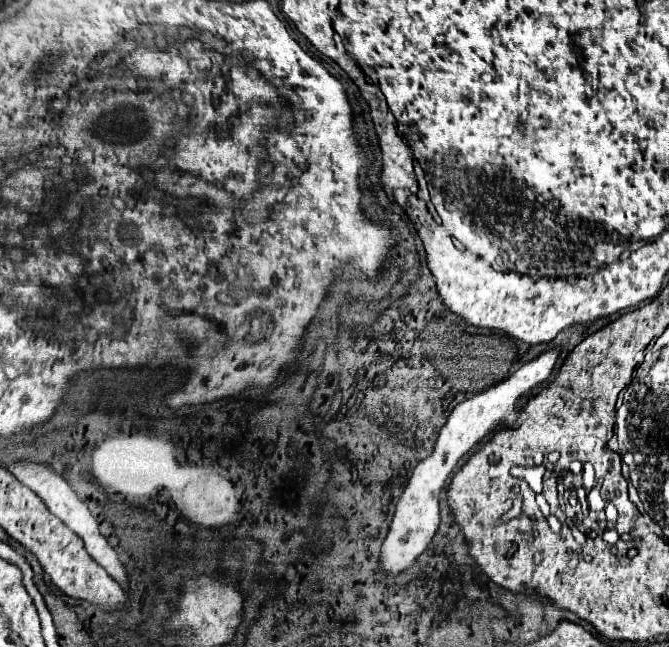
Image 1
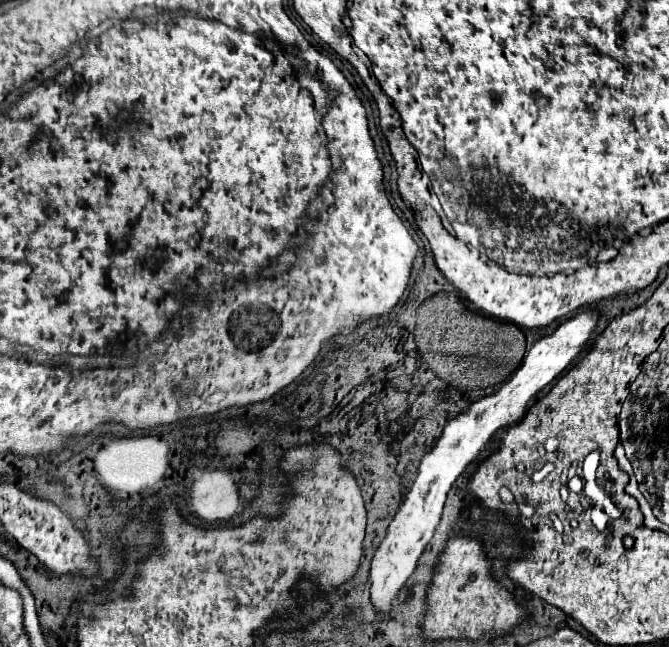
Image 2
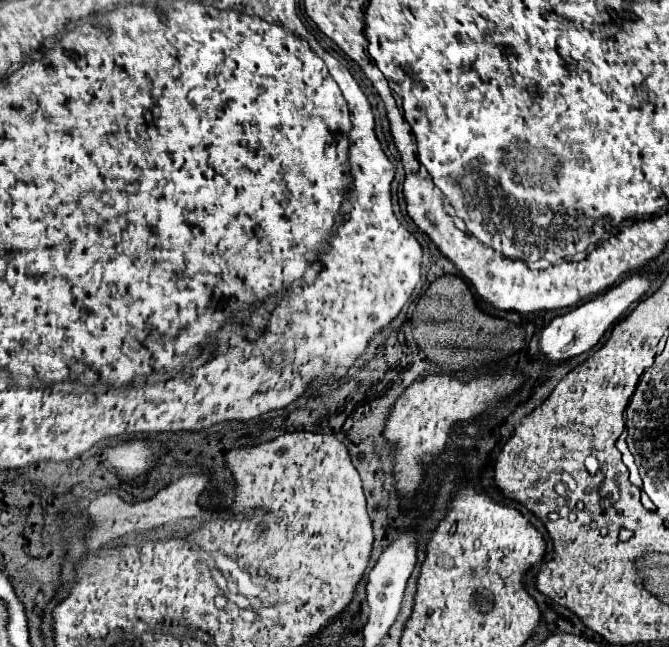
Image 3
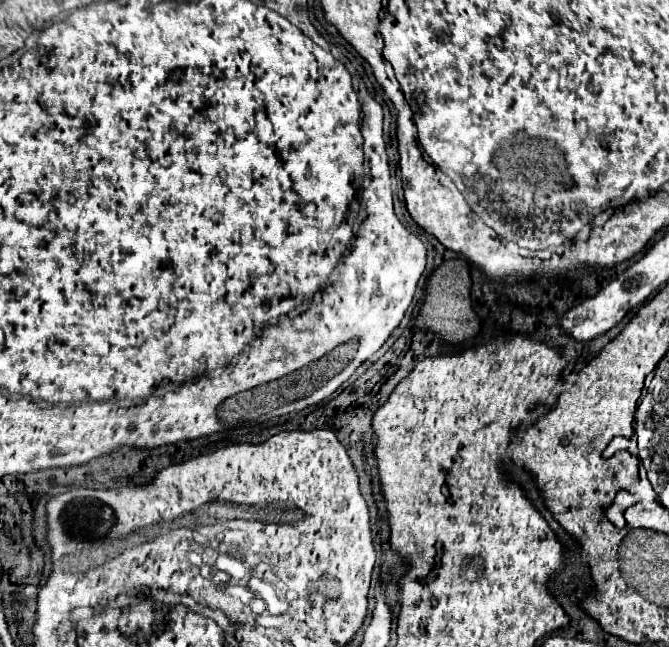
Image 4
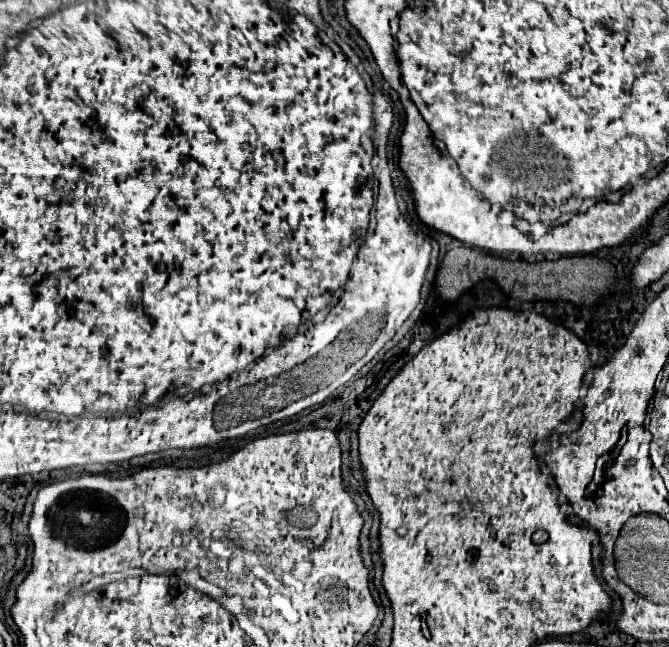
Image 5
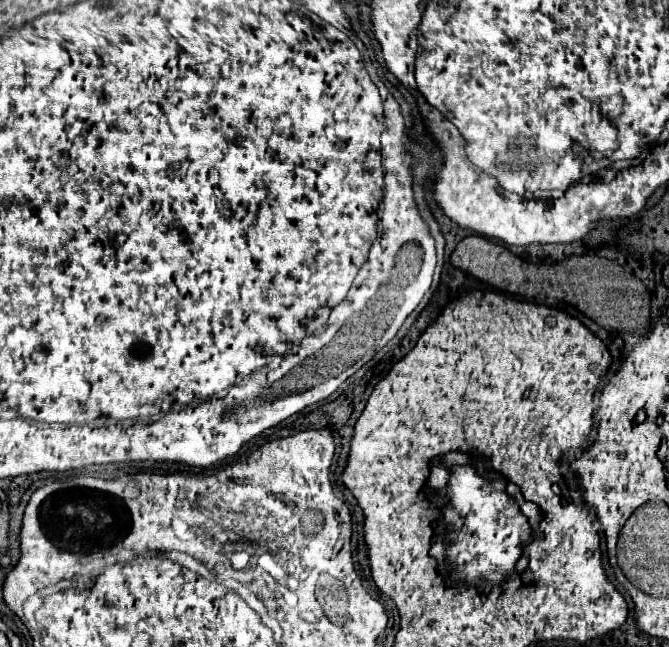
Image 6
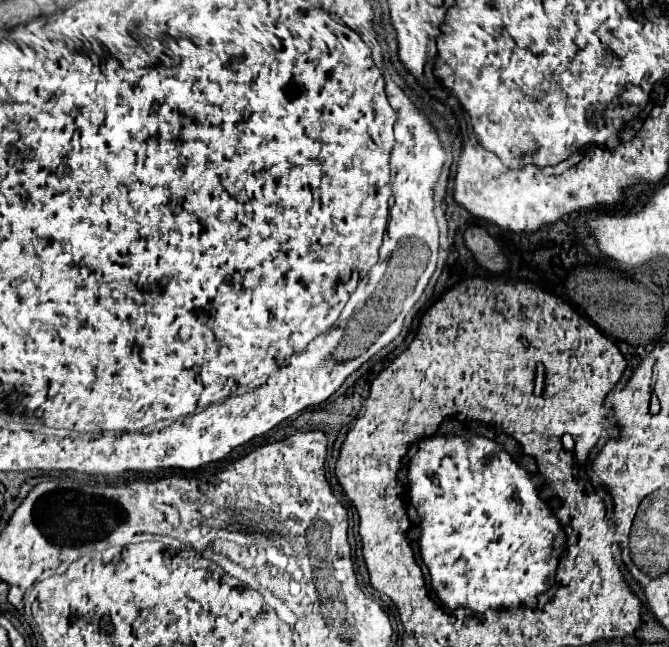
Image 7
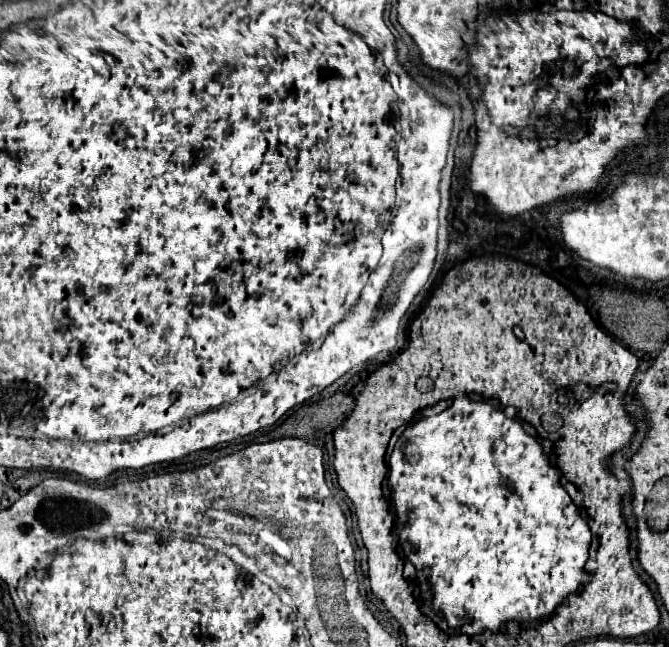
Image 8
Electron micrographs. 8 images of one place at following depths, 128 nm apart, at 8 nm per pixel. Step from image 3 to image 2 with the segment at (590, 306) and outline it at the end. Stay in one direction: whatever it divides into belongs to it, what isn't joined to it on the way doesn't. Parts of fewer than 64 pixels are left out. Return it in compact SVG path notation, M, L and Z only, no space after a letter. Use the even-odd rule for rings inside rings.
M580 312L570 320L562 322L554 334L544 336L532 346L532 350L524 356L520 368L512 374L512 378L506 384L502 384L498 392L484 396L480 400L474 400L456 418L446 422L446 426L442 428L442 436L436 440L434 448L422 458L418 476L414 484L408 488L406 496L402 498L402 504L388 526L388 534L384 536L384 540L380 542L374 554L372 568L370 568L370 582L372 582L370 594L372 594L374 606L378 606L382 614L390 612L394 598L398 596L404 582L412 576L418 558L422 556L424 548L432 540L434 530L440 524L446 494L454 484L454 480L466 470L470 462L476 460L482 446L490 440L490 436L498 428L504 428L522 420L530 398L534 398L538 390L550 384L584 350L590 334L596 328L596 320L598 320L598 314Z

